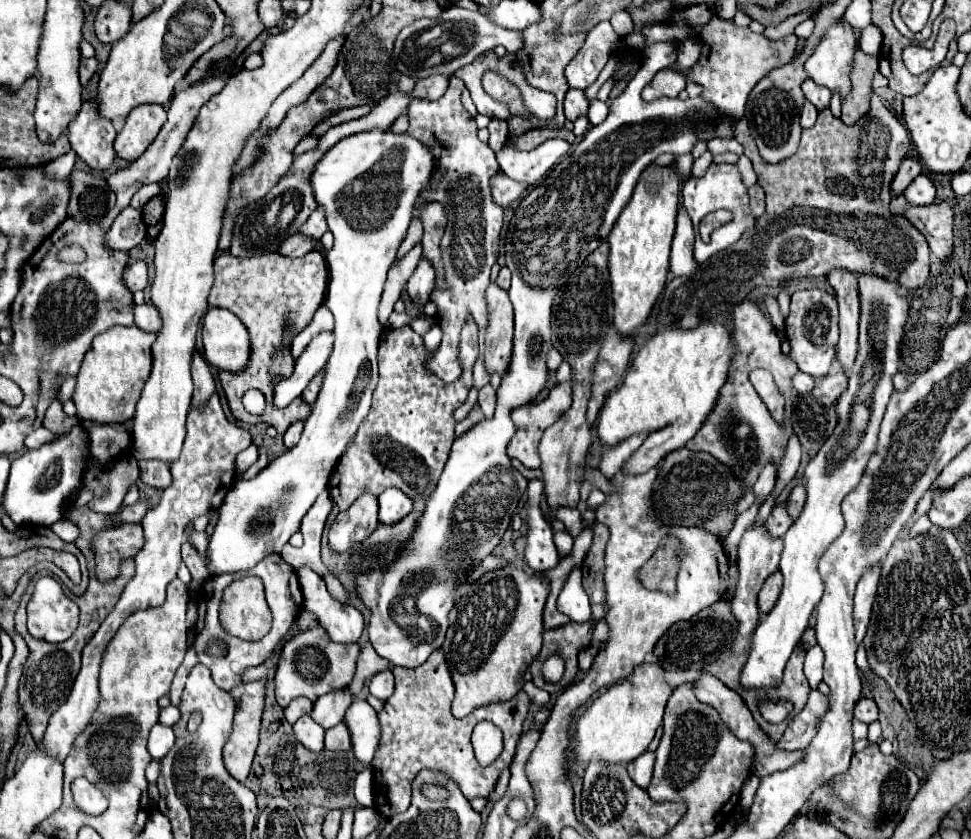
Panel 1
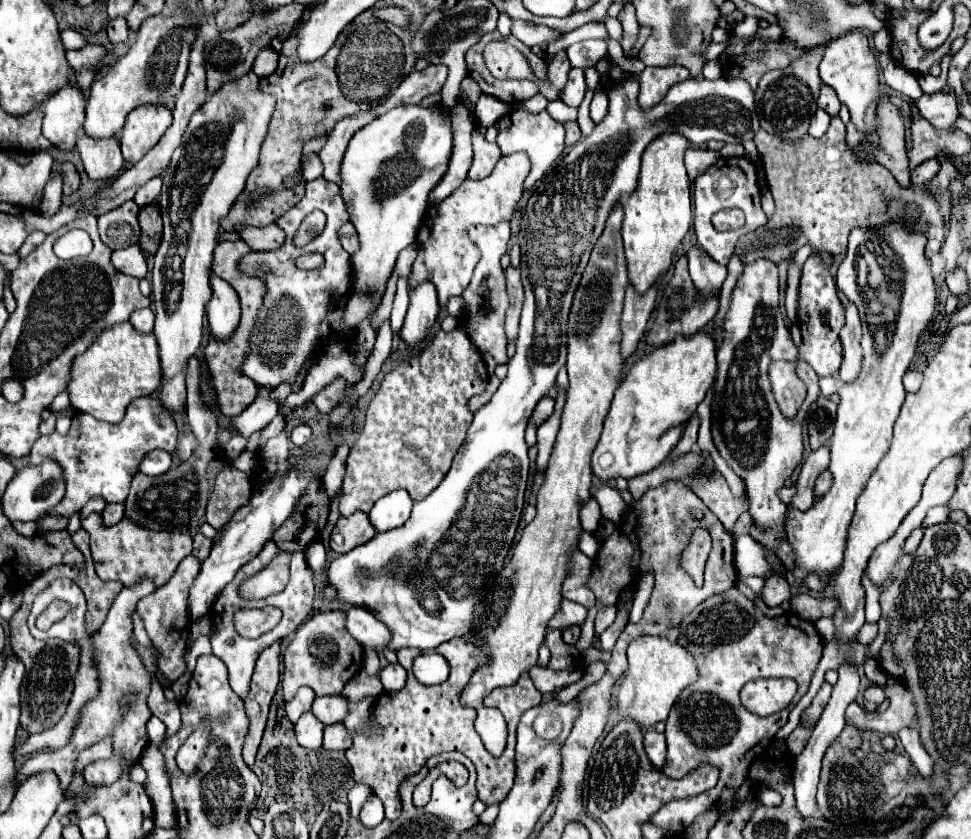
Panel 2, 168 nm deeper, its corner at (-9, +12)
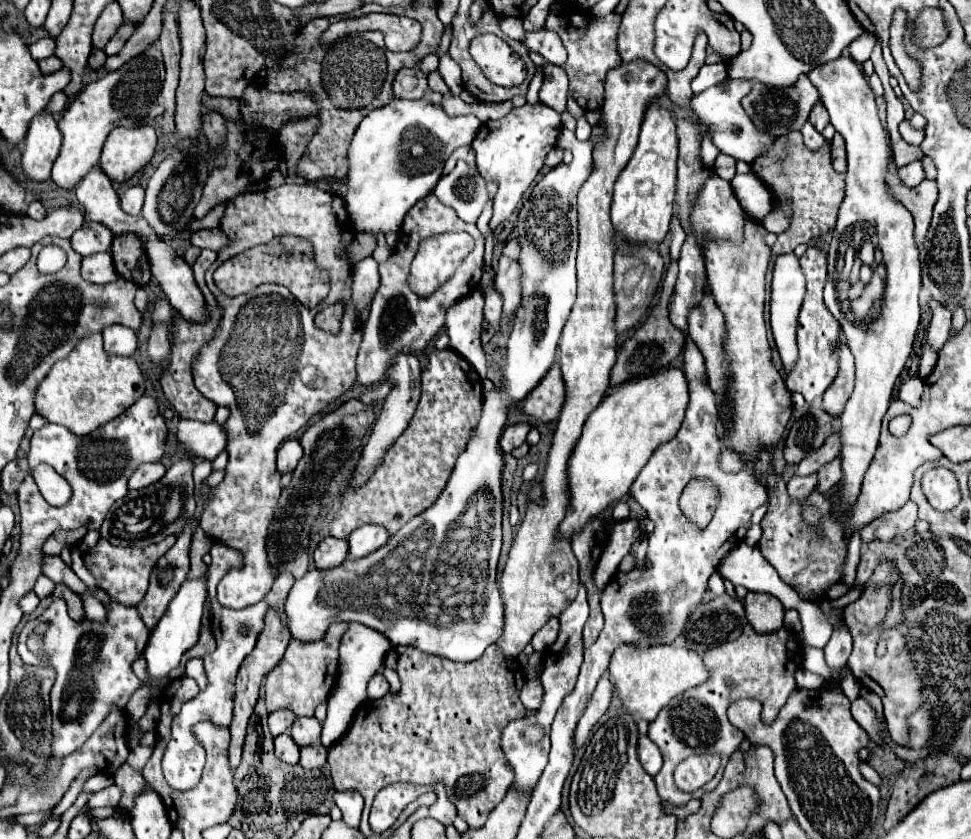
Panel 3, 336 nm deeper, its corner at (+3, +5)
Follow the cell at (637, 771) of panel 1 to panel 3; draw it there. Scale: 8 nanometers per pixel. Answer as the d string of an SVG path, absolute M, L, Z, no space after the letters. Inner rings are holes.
M640 736L640 740L638 740L638 756L640 756L640 762L642 762L644 770L650 776L656 776L658 770L662 768L662 754L660 754L658 746L654 746L654 742L648 736Z

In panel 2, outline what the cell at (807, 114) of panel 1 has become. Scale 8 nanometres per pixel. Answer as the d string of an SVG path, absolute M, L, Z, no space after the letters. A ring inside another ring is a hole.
M818 109L818 111L814 113L814 117L812 117L812 123L810 123L810 131L808 131L808 133L814 135L814 137L820 137L820 135L826 133L828 123L830 123L830 115L828 115L826 111Z

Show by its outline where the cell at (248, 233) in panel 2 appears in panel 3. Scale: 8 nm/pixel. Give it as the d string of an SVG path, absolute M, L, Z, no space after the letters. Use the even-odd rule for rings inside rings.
M212 228L212 230L198 230L190 236L190 244L198 246L198 248L210 248L214 252L220 252L226 244L228 238L220 228Z

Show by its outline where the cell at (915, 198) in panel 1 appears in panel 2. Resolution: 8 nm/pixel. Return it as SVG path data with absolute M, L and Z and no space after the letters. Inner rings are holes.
M938 159L924 161L922 165L918 165L912 171L912 185L924 185L924 183L928 183L938 171L940 171L940 161Z

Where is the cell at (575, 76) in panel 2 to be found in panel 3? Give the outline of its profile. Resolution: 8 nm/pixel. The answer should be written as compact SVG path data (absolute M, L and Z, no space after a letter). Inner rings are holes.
M544 64L542 74L544 74L544 82L540 88L540 102L554 108L556 112L564 112L566 94L568 94L568 76L564 68L554 64Z

